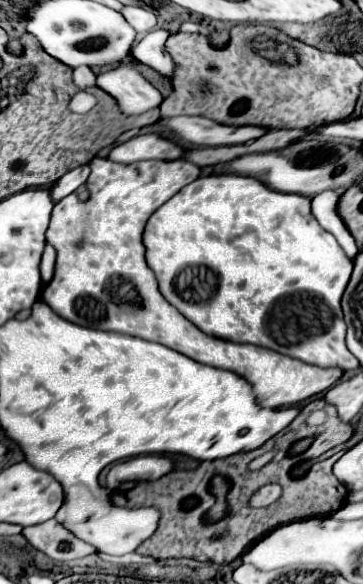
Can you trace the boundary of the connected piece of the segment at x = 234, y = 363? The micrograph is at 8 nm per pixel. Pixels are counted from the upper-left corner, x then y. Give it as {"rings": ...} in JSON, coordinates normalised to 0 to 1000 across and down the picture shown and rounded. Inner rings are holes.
{"rings":[[[259,271],[248,281],[248,305],[242,305],[242,342],[215,342],[209,332],[182,336],[171,346],[149,353],[143,380],[127,397],[127,411],[143,414],[160,428],[154,445],[154,469],[143,483],[121,493],[116,514],[176,548],[204,551],[237,562],[270,562],[298,568],[336,568],[353,575],[375,575],[391,582],[452,589],[551,623],[573,623],[590,630],[617,630],[634,637],[661,640],[694,661],[711,695],[722,699],[793,699],[832,692],[854,682],[871,682],[909,668],[926,654],[942,651],[948,634],[931,630],[882,630],[865,623],[821,620],[821,613],[788,613],[755,599],[733,599],[722,592],[689,589],[645,589],[612,579],[590,579],[545,565],[518,545],[507,545],[474,521],[435,497],[435,483],[424,466],[408,459],[397,445],[397,418],[391,397],[419,370],[457,342],[468,342],[485,329],[496,329],[512,315],[534,312],[551,301],[551,288],[512,274],[391,274],[369,281],[320,281],[298,271]]]}

